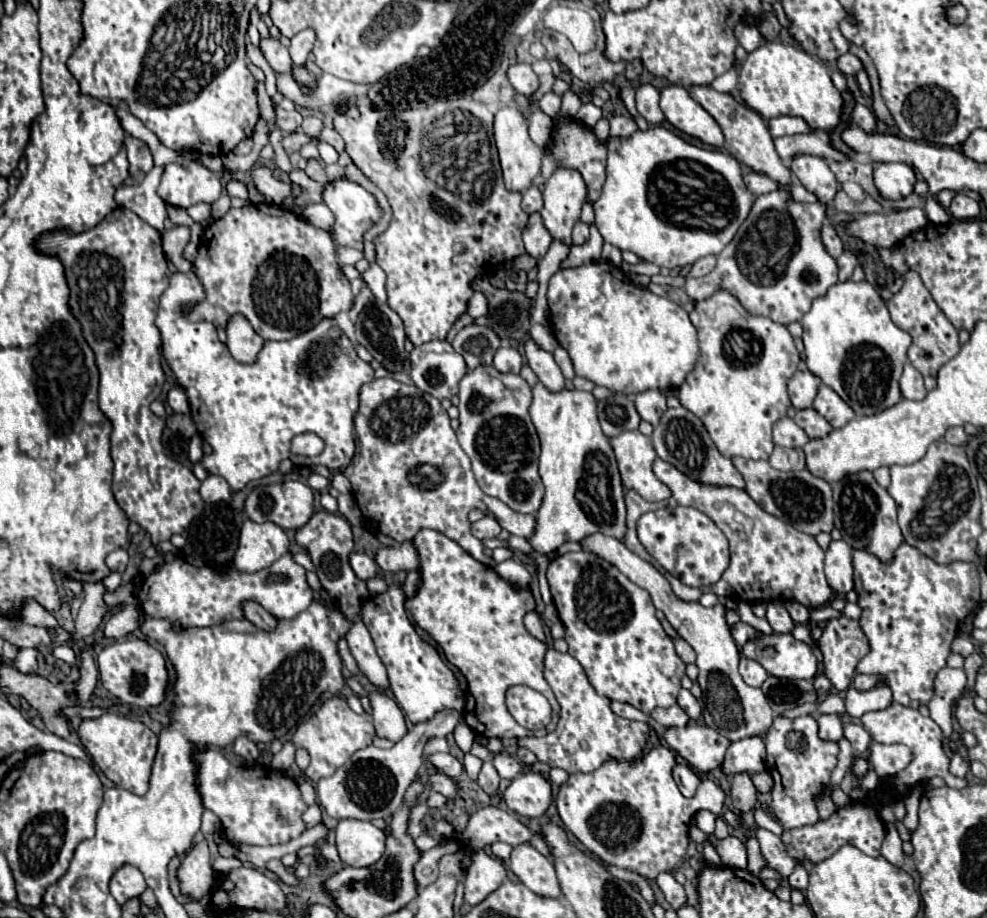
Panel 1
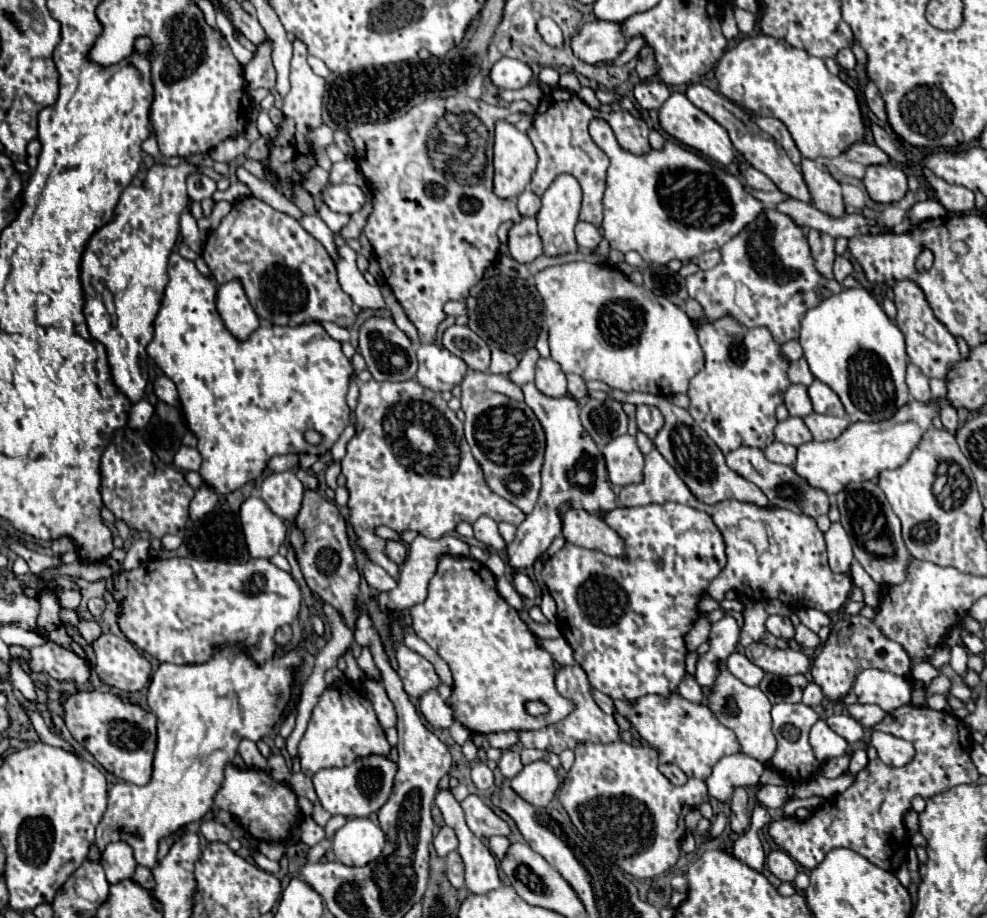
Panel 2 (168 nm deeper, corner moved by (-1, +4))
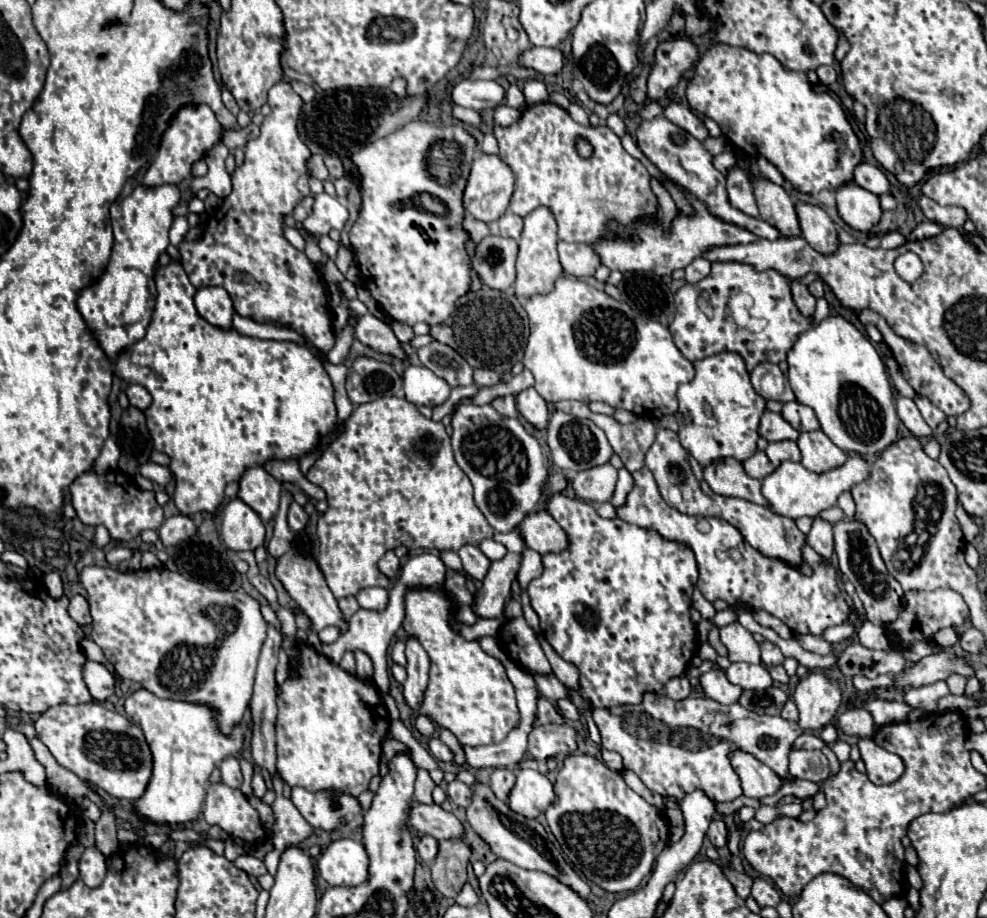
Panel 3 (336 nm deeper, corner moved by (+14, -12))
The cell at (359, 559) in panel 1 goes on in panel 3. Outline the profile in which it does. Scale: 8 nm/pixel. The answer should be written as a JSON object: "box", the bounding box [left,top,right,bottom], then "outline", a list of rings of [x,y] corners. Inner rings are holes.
{"box":[356,588,388,612],"outline":[[[362,588],[356,598],[358,598],[358,604],[366,610],[382,612],[388,606],[388,590],[386,588]]]}

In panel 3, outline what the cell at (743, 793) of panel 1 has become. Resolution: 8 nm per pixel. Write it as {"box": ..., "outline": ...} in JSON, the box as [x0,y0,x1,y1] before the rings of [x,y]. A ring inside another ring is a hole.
{"box":[708,818,728,848],"outline":[[[714,818],[712,820],[712,824],[708,828],[708,838],[710,838],[710,842],[716,848],[726,846],[726,842],[728,842],[728,830],[726,830],[726,824],[722,822],[722,818]]]}

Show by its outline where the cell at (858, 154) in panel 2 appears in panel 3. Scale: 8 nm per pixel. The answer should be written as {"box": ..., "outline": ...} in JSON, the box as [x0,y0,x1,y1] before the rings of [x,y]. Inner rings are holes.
{"box":[854,162,890,196],"outline":[[[862,162],[860,166],[856,166],[854,184],[862,186],[864,190],[868,190],[868,192],[872,192],[876,196],[890,194],[890,182],[888,182],[886,174],[880,168],[876,168],[876,166],[868,164],[868,162]]]}

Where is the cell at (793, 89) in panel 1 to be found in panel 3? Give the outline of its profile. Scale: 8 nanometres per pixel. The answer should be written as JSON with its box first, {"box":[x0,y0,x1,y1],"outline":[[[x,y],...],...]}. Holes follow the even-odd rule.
{"box":[686,44,862,194],"outline":[[[714,44],[708,48],[708,52],[698,60],[696,68],[694,68],[694,76],[692,80],[688,82],[686,86],[686,98],[688,98],[688,104],[690,108],[700,114],[700,116],[708,116],[712,118],[720,128],[722,128],[722,134],[728,138],[728,142],[736,148],[736,150],[742,150],[744,154],[748,156],[764,156],[770,164],[774,164],[780,174],[784,176],[786,182],[790,182],[794,186],[796,192],[802,192],[802,194],[818,194],[820,190],[838,190],[840,186],[852,182],[852,176],[854,176],[854,168],[856,164],[862,162],[862,148],[860,148],[860,142],[858,142],[858,136],[854,134],[850,122],[846,120],[846,114],[844,114],[844,108],[840,102],[836,102],[828,92],[814,92],[812,84],[808,82],[806,74],[804,72],[792,72],[788,68],[784,68],[772,54],[756,54],[756,52],[750,52],[746,48],[734,48],[734,46],[726,46],[726,44]]]}

